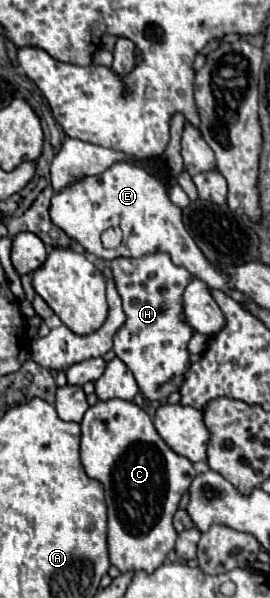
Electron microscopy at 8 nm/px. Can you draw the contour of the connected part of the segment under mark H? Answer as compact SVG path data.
M160 252L160 254L146 254L140 258L124 258L118 256L110 260L110 270L114 276L116 290L122 298L122 310L126 314L126 322L120 330L114 334L114 352L116 356L132 370L140 392L158 402L166 402L168 396L184 384L184 374L190 368L190 352L188 352L188 342L194 336L194 328L186 322L184 316L184 300L182 294L190 280L194 280L194 274L190 274L184 266L178 266L172 262L170 254Z

